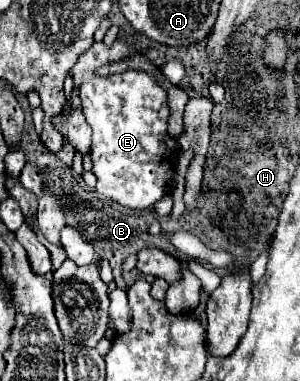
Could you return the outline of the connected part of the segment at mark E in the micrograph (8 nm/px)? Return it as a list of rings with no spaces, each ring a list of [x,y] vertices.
[[[94,42],[92,48],[78,58],[72,74],[74,84],[80,86],[84,98],[82,110],[86,122],[92,128],[90,158],[92,172],[98,178],[96,190],[122,206],[148,208],[170,192],[174,180],[172,170],[176,166],[180,146],[166,130],[166,92],[152,76],[140,70],[126,70],[108,76],[94,74],[98,66],[128,56],[132,56],[132,50],[122,42],[114,42],[112,48],[106,48],[102,42]]]

